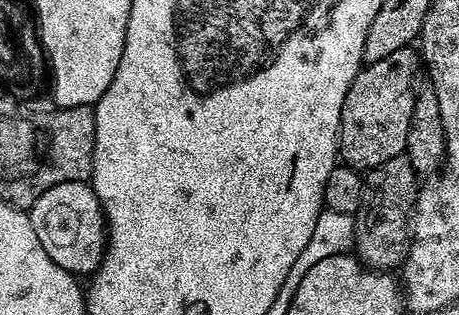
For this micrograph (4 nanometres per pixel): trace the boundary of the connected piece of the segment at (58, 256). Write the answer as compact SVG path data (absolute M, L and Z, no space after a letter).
M86 180L57 183L57 187L49 187L49 191L39 194L33 220L41 247L45 247L57 267L76 275L91 275L103 262L105 218L95 190Z

